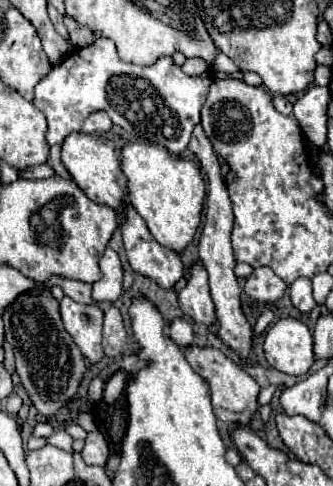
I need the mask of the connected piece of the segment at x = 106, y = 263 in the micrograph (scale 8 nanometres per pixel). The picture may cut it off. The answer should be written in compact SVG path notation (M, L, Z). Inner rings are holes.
M107 247L105 253L99 257L99 267L101 267L103 277L91 285L93 299L97 303L113 303L113 301L117 301L117 297L123 291L123 285L121 285L123 269L121 269L119 255L111 247Z

